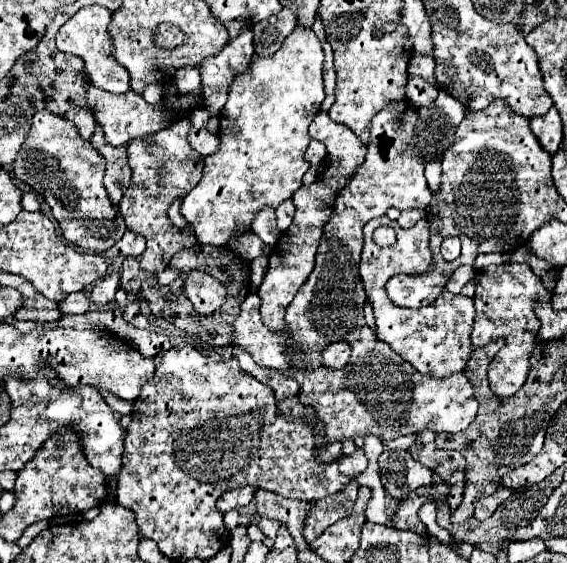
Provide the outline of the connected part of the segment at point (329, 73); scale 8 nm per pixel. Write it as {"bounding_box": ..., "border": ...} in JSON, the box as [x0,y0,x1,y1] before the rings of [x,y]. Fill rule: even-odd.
{"bounding_box":[323,41,335,95],"border":[[[323,41],[325,51],[325,69],[323,69],[323,81],[325,81],[325,93],[331,95],[335,89],[335,69],[333,69],[333,49],[327,41]]]}

